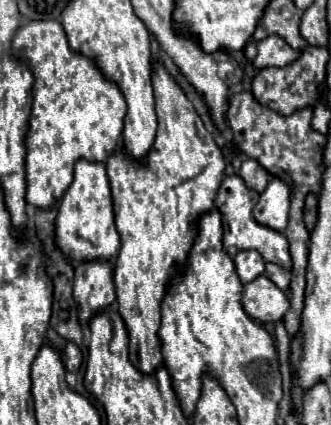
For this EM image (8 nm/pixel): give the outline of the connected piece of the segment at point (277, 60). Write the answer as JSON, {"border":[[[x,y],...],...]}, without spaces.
{"border":[[[268,35],[258,43],[258,55],[254,59],[254,65],[258,69],[284,67],[296,61],[296,57],[300,57],[300,51],[292,49],[280,35]]]}

